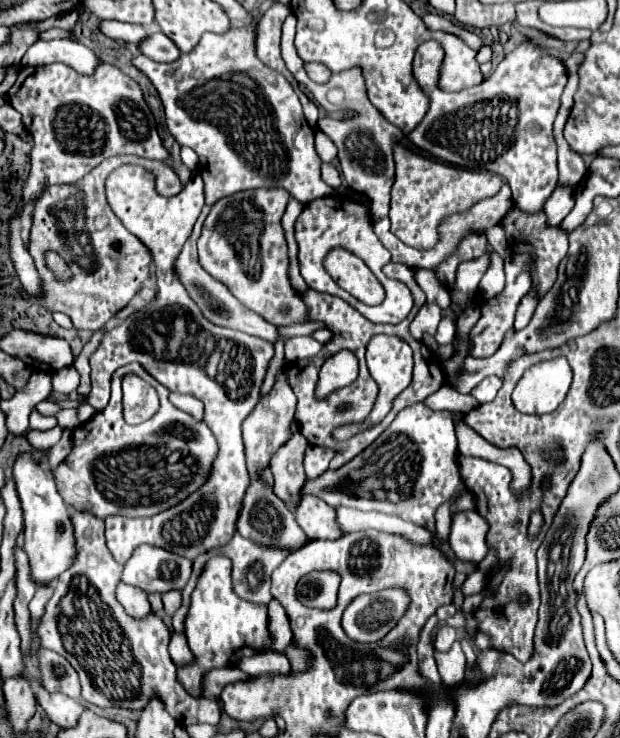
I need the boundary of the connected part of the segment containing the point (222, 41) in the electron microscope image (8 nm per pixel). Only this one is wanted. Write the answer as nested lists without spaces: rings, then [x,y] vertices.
[[[254,18],[252,26],[250,26],[248,30],[228,30],[228,32],[224,32],[224,34],[212,34],[212,32],[204,34],[196,48],[192,48],[192,50],[186,52],[186,54],[180,54],[180,58],[174,60],[174,62],[170,62],[170,64],[158,64],[158,62],[154,62],[154,60],[150,60],[150,58],[144,58],[144,56],[136,56],[136,58],[132,60],[132,64],[134,64],[140,72],[144,72],[144,74],[148,76],[148,80],[154,84],[154,88],[158,90],[160,100],[162,100],[162,104],[164,104],[164,112],[166,112],[166,126],[168,126],[168,132],[174,136],[174,140],[176,140],[180,146],[188,146],[188,148],[192,148],[192,150],[198,154],[198,160],[200,160],[200,162],[198,162],[198,170],[200,170],[200,176],[202,176],[202,180],[204,180],[206,204],[212,206],[214,202],[218,202],[218,200],[224,198],[224,196],[232,196],[232,194],[236,194],[236,192],[250,190],[250,188],[260,188],[260,186],[280,186],[280,188],[286,188],[286,190],[290,192],[290,196],[296,198],[296,200],[300,200],[302,204],[308,204],[308,202],[312,202],[312,200],[316,200],[316,198],[330,196],[334,190],[332,190],[330,186],[326,186],[324,180],[322,180],[322,176],[320,176],[320,164],[322,164],[322,160],[320,160],[320,156],[318,156],[316,150],[314,150],[314,130],[308,126],[308,122],[306,122],[306,118],[304,118],[304,114],[302,114],[300,100],[298,100],[294,88],[290,86],[290,82],[288,82],[282,74],[278,74],[278,72],[266,68],[266,66],[258,60],[258,56],[256,56],[256,52],[254,52],[254,38],[256,38],[254,30],[256,30],[256,18]]]

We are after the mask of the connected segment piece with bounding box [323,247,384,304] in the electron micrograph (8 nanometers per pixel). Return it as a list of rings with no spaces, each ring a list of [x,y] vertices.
[[[339,248],[332,250],[324,258],[324,268],[332,276],[332,280],[358,298],[364,304],[380,304],[384,300],[384,288],[370,272],[370,268],[352,254]]]

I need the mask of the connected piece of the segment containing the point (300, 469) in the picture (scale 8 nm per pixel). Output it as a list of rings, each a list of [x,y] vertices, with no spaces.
[[[296,432],[280,450],[270,458],[270,468],[274,474],[274,494],[288,502],[290,508],[298,502],[298,490],[306,482],[302,458],[308,448],[308,440]]]

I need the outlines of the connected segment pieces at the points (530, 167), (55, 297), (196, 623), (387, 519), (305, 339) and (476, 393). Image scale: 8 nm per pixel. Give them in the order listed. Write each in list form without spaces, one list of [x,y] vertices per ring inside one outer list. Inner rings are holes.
[[[426,40],[418,46],[414,56],[414,76],[420,88],[430,98],[430,110],[424,120],[410,132],[410,142],[430,154],[464,168],[474,170],[490,170],[502,176],[512,190],[514,204],[524,212],[538,212],[542,210],[548,194],[556,188],[558,182],[558,166],[556,166],[556,144],[552,142],[552,124],[560,106],[560,96],[566,86],[566,68],[564,64],[542,50],[536,42],[522,42],[518,44],[506,58],[498,64],[494,74],[482,80],[480,86],[462,90],[458,94],[448,94],[438,88],[440,66],[444,60],[444,50],[436,40]]]
[[[122,154],[104,160],[82,180],[74,184],[54,184],[48,186],[34,204],[32,230],[30,230],[30,256],[34,258],[36,270],[42,280],[42,290],[38,296],[28,294],[24,288],[18,294],[32,304],[44,306],[50,312],[64,312],[70,316],[74,328],[78,330],[100,330],[114,314],[118,314],[142,288],[150,276],[152,254],[150,250],[130,234],[116,214],[110,210],[104,196],[104,180],[120,164],[140,164],[156,174],[156,186],[176,186],[176,194],[184,190],[184,182],[178,174],[164,162],[148,160],[142,156]],[[56,250],[72,268],[72,280],[62,284],[52,276],[46,276],[44,252]]]
[[[214,556],[206,562],[192,592],[190,610],[184,620],[184,632],[194,660],[190,664],[176,666],[176,676],[184,690],[194,698],[202,698],[202,684],[206,672],[210,672],[212,668],[236,666],[242,658],[244,648],[246,656],[256,656],[262,652],[270,652],[272,644],[272,636],[268,630],[268,608],[264,604],[246,602],[234,594],[232,562],[226,556]]]
[[[336,508],[336,524],[342,530],[342,534],[350,534],[350,532],[358,532],[358,530],[368,530],[368,528],[376,528],[376,530],[384,530],[384,532],[392,532],[392,538],[386,540],[407,540],[412,538],[412,542],[432,542],[432,534],[416,524],[408,524],[402,518],[390,516],[390,514],[382,514],[382,512],[362,512],[356,508]]]
[[[298,336],[290,338],[286,342],[286,360],[298,360],[298,358],[310,358],[316,356],[322,350],[322,344],[312,340],[310,336]]]
[[[488,376],[470,394],[478,400],[478,404],[486,404],[486,402],[492,402],[494,400],[500,384],[502,384],[502,380],[498,376]]]

